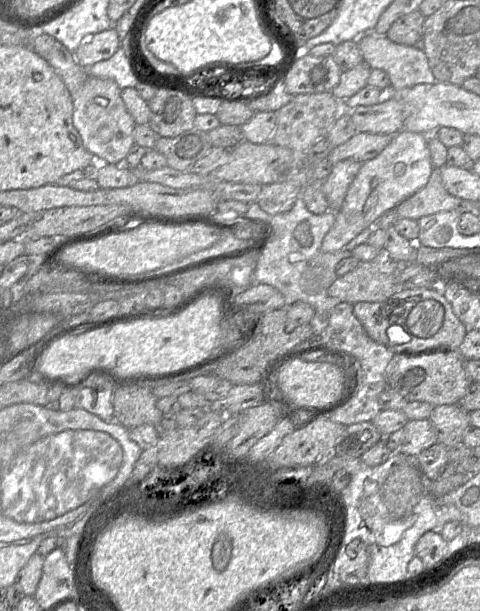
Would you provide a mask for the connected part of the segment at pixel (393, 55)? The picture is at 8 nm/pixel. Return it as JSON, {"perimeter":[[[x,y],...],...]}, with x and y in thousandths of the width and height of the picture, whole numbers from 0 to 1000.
{"perimeter":[[[779,51],[750,59],[744,67],[756,100],[771,113],[792,113],[806,119],[815,151],[871,137],[906,134],[890,92],[877,77],[821,70],[804,57],[785,56]]]}

